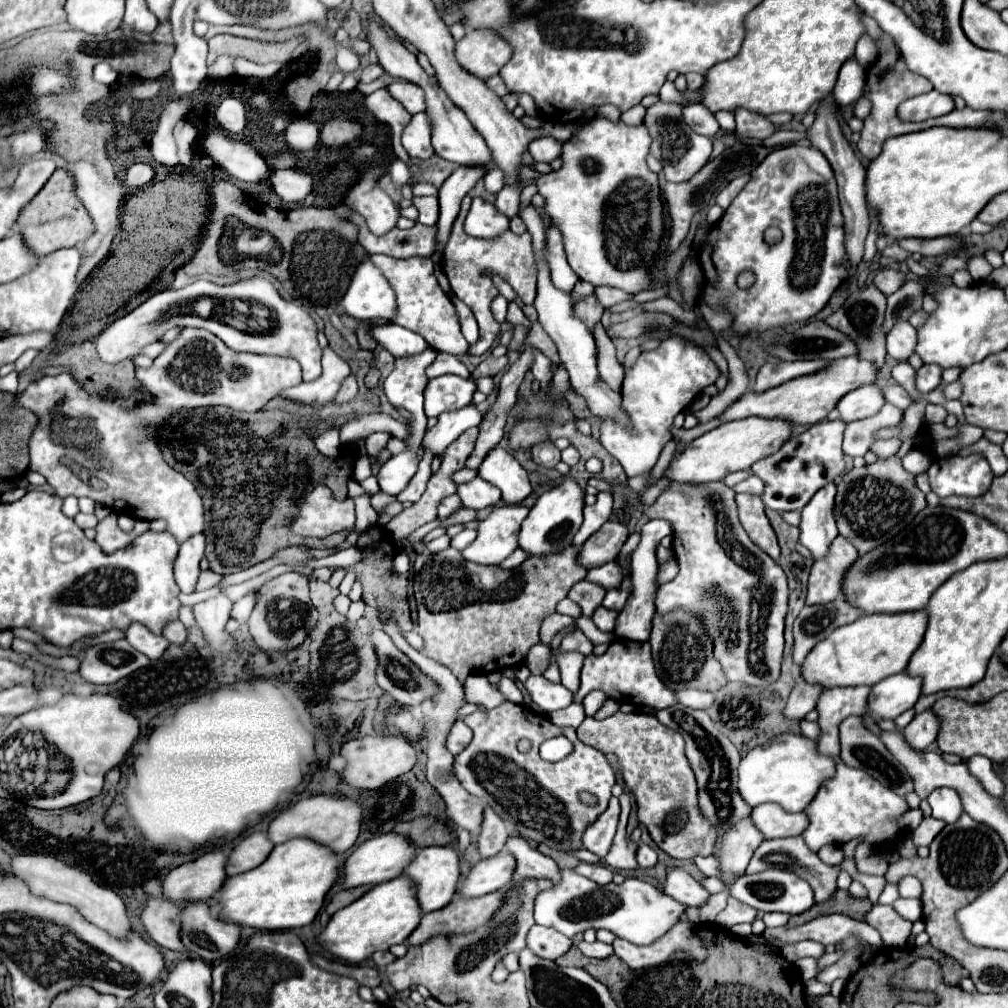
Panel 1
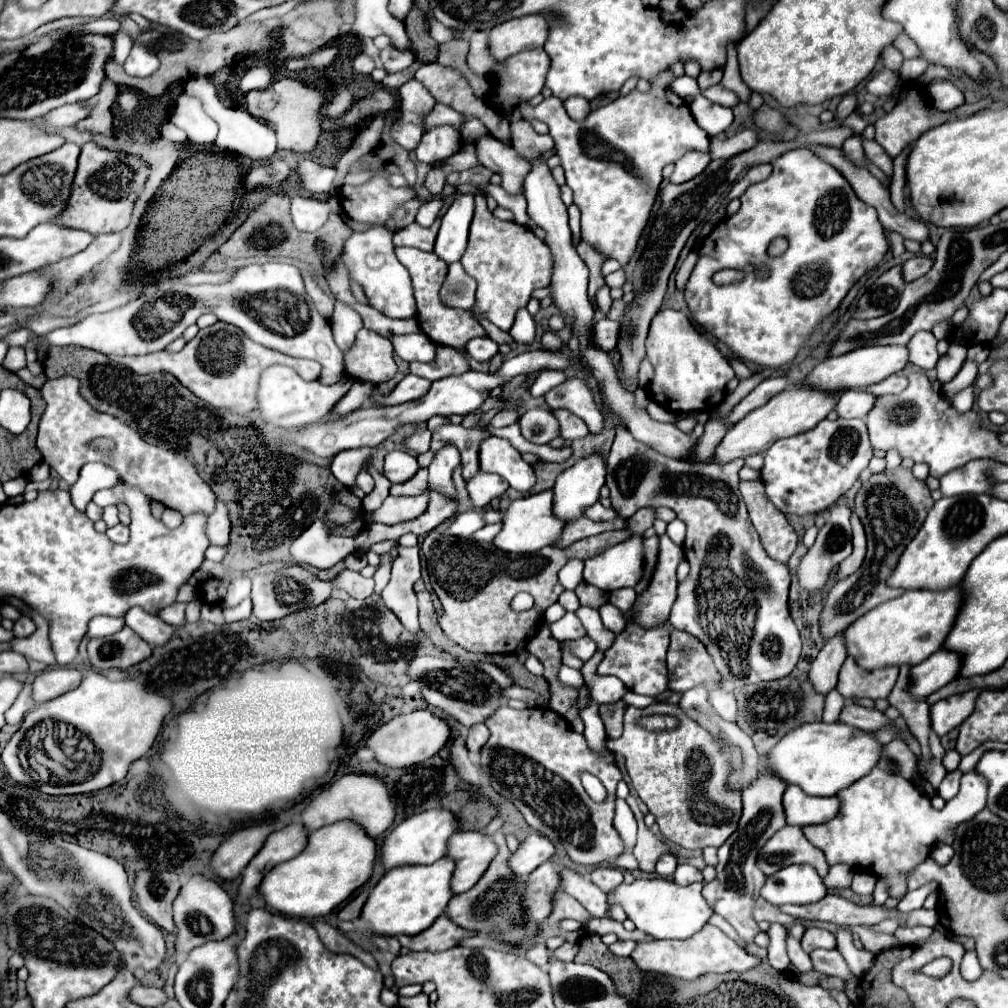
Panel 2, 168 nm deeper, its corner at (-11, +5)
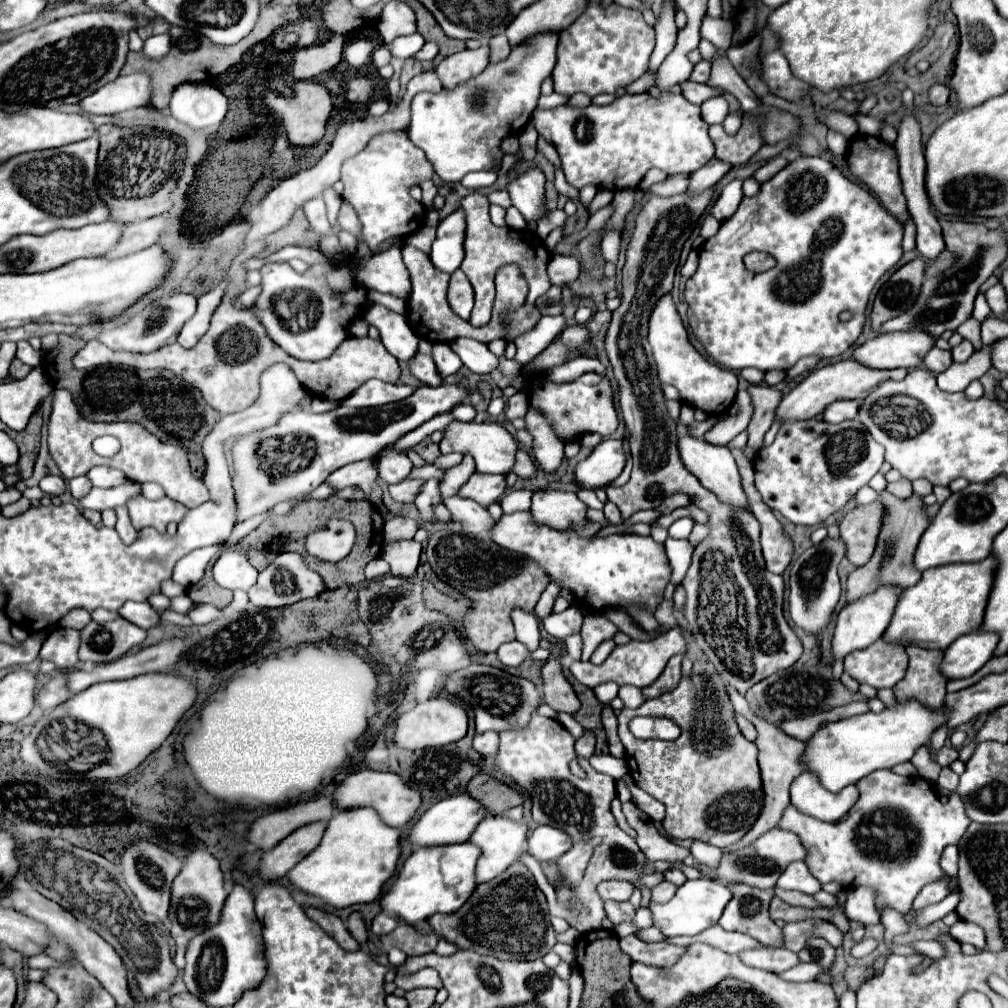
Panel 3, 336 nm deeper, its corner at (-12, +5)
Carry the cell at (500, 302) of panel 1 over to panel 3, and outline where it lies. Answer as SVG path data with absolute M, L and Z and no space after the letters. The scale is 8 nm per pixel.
M542 316L540 322L526 334L518 336L514 340L518 352L516 352L516 362L520 366L526 366L532 362L562 330L566 328L566 318L564 316Z

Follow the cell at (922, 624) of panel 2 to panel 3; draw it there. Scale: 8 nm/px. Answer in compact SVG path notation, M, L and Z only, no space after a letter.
M990 554L976 564L946 564L940 568L928 568L922 572L922 580L904 590L894 610L892 622L884 632L884 638L898 644L916 644L920 648L946 650L956 638L980 628L988 596L992 592L998 560Z

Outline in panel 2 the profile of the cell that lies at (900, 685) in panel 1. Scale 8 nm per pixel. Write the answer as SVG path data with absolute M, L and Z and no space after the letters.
M939 650L927 660L923 660L923 664L911 668L911 692L915 692L915 696L927 698L935 690L955 680L959 668L961 660L955 652Z

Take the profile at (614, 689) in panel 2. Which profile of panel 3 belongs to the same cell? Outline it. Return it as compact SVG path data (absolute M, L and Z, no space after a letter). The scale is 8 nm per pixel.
M614 682L600 684L600 686L594 690L594 694L596 694L596 698L598 698L600 702L610 704L610 702L612 702L612 700L618 696L618 684L614 684Z

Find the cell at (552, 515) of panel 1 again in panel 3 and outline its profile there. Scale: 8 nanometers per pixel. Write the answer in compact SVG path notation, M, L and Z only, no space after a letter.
M604 440L586 460L576 468L576 482L582 488L600 488L616 480L626 466L624 440Z

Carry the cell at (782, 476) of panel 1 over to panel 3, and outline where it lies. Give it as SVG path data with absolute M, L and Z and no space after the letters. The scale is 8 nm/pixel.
M822 418L782 424L774 442L754 456L756 488L764 502L794 524L818 526L846 506L870 482L884 462L884 448L876 444L860 420L828 424Z

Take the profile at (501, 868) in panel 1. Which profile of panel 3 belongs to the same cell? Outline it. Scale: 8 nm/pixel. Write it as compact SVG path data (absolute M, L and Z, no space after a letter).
M546 824L534 828L532 836L528 838L528 844L530 844L530 854L538 862L556 860L574 846L572 838L566 832L560 832L558 828L552 828Z

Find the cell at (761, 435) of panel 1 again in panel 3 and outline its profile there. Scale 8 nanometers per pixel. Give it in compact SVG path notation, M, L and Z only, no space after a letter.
M852 358L836 362L836 364L828 364L824 368L810 372L810 376L806 376L796 388L792 388L788 394L784 394L784 398L776 410L776 418L782 422L816 418L818 414L824 412L824 408L828 404L832 404L836 400L864 400L864 396L868 396L872 392L872 388L878 388L878 384L882 384L884 380L902 380L906 374L908 374L906 368L872 370Z

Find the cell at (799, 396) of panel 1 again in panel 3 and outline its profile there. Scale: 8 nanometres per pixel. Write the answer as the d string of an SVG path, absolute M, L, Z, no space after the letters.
M882 332L880 336L864 342L854 350L854 360L870 366L870 368L916 368L922 364L928 348L934 348L936 336L928 336L928 332Z

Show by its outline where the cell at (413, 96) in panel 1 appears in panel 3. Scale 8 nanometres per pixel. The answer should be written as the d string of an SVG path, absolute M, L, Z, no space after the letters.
M484 44L476 50L464 50L444 58L436 66L436 74L442 80L444 88L454 88L456 84L478 76L490 64L490 46Z

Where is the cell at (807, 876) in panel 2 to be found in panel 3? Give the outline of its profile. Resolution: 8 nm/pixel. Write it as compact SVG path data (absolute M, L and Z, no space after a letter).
M792 862L788 864L788 868L782 872L782 876L778 878L778 884L784 890L800 890L800 892L808 892L808 894L816 894L822 886L820 882L810 874L808 866L804 862Z

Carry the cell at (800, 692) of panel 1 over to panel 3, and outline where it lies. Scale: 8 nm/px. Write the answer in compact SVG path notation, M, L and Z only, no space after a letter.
M878 588L876 592L872 592L872 596L864 596L864 600L856 600L842 608L842 612L838 614L838 620L836 620L836 632L834 632L834 640L832 640L834 660L844 658L854 650L862 650L866 646L870 646L884 634L888 620L892 620L892 612L896 608L896 600L900 598L900 592L904 592L904 588Z

